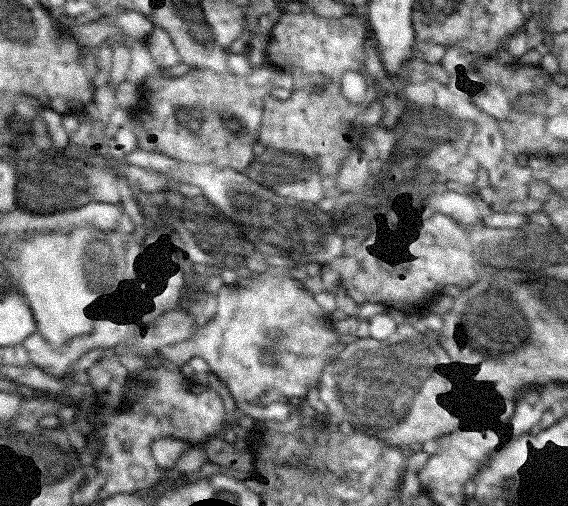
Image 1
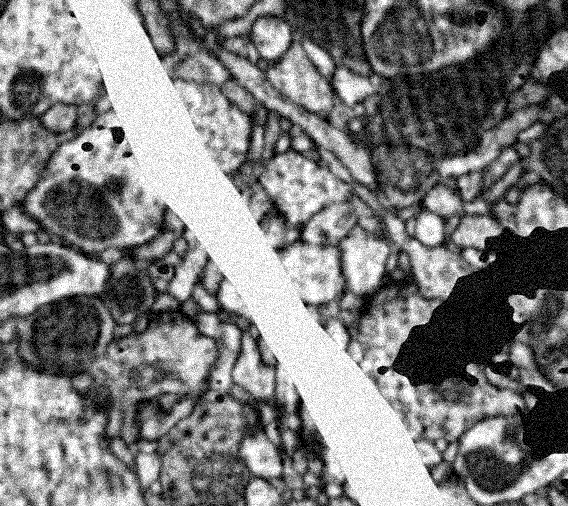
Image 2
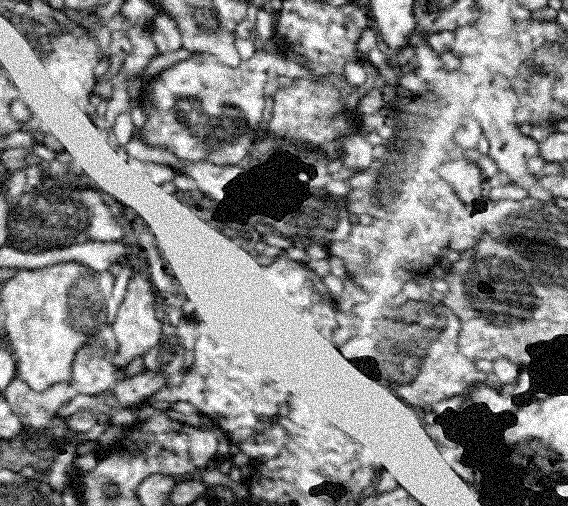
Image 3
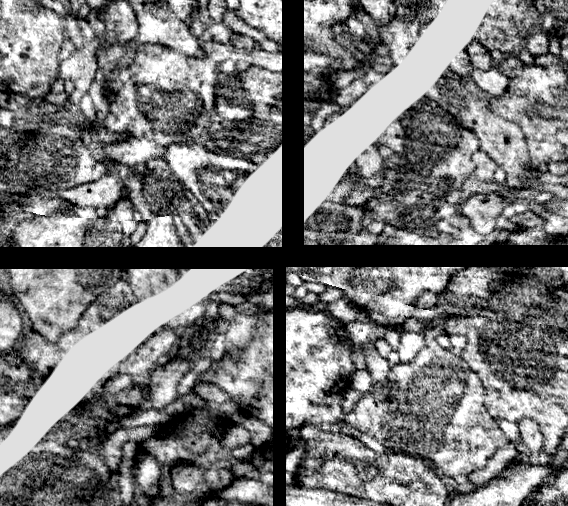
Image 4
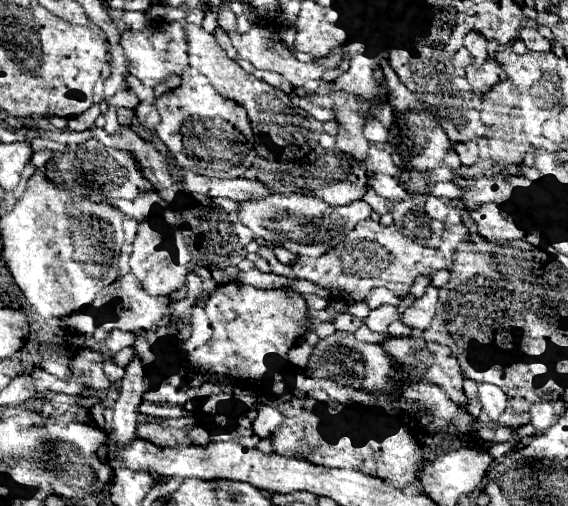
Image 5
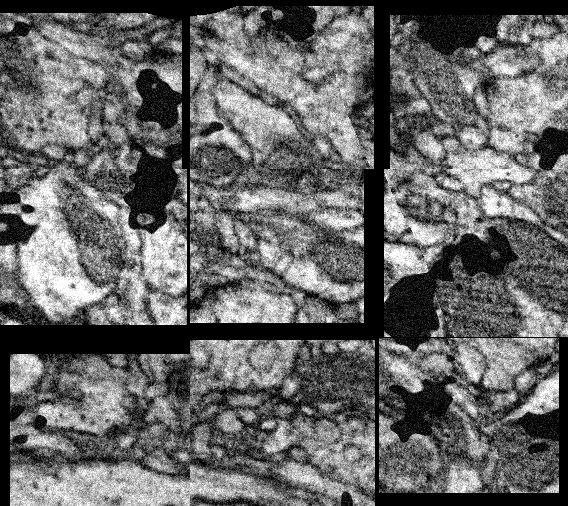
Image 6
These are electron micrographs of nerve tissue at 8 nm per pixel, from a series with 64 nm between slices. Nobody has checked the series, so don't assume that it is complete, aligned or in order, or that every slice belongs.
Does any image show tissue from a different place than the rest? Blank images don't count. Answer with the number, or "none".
2

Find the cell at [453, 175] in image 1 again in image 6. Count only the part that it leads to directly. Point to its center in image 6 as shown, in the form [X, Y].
[473, 138]

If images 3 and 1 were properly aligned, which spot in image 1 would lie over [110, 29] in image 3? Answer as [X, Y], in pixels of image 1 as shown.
[110, 40]

